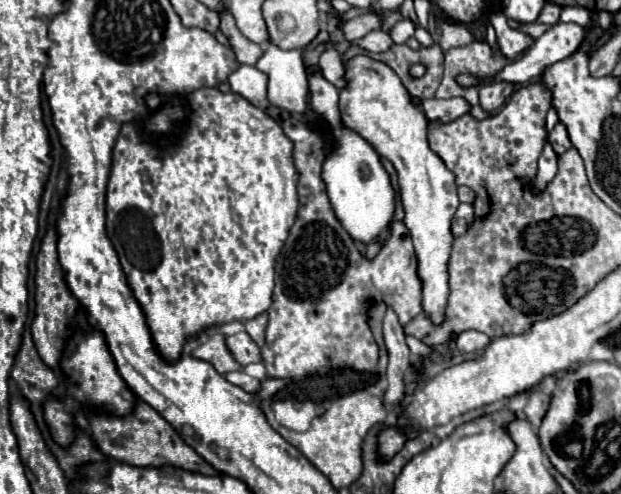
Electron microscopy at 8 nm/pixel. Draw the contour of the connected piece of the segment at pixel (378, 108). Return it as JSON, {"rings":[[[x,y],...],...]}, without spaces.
{"rings":[[[358,54],[344,62],[346,86],[340,88],[340,114],[342,122],[356,130],[380,156],[388,158],[396,172],[400,184],[400,198],[406,210],[404,224],[408,226],[416,256],[418,274],[422,278],[422,308],[434,324],[444,320],[444,306],[448,298],[448,256],[452,248],[452,216],[458,208],[456,176],[444,166],[438,154],[428,146],[426,126],[428,118],[422,106],[412,102],[410,92],[400,82],[398,74],[380,60]]]}

